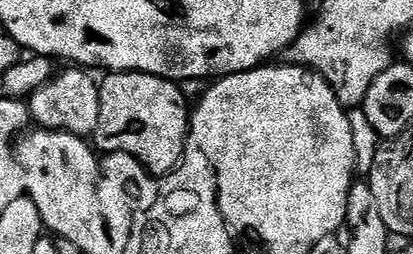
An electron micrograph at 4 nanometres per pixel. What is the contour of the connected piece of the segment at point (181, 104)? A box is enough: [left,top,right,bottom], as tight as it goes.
[94,71,190,177]

